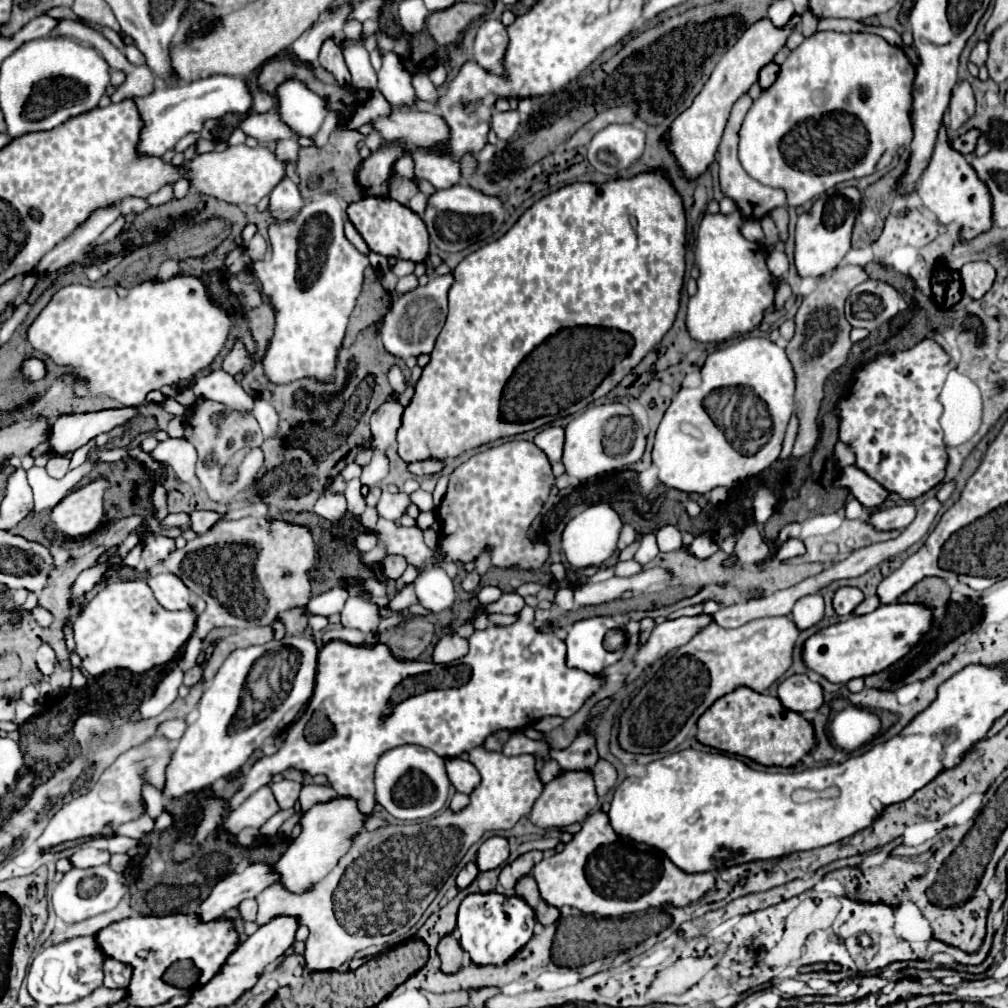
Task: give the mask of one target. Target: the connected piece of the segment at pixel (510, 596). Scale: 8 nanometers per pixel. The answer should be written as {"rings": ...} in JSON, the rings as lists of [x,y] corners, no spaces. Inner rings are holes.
{"rings":[[[504,593],[498,601],[486,607],[486,613],[504,613],[504,615],[518,615],[524,607],[524,599],[518,593]]]}

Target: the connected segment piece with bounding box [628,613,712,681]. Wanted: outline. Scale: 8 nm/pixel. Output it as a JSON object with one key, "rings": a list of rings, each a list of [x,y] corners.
{"rings":[[[700,613],[694,617],[678,617],[656,625],[648,643],[640,647],[640,651],[634,655],[634,669],[628,673],[628,681],[636,679],[646,667],[650,667],[656,659],[664,657],[668,651],[688,643],[698,631],[702,631],[710,623],[712,615]]]}

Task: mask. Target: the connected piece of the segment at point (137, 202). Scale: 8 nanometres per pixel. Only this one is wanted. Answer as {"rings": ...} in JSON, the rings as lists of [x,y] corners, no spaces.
{"rings":[[[128,197],[128,199],[124,199],[122,201],[122,213],[124,215],[130,215],[130,213],[140,213],[140,211],[144,211],[148,205],[146,205],[146,201],[144,199],[140,199],[140,197]]]}

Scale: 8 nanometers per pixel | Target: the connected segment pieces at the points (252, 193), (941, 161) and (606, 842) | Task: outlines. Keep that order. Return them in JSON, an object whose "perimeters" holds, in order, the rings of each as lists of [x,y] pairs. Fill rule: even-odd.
{"perimeters":[[[[236,145],[228,147],[226,151],[212,151],[196,155],[192,161],[188,161],[188,173],[192,187],[200,193],[214,195],[222,201],[236,203],[236,205],[256,205],[260,199],[268,197],[272,189],[280,183],[280,179],[286,177],[286,161],[278,159],[274,151],[268,147],[248,147],[248,145]]],[[[944,127],[938,133],[934,155],[922,173],[918,195],[924,207],[932,211],[942,225],[960,225],[960,237],[966,241],[992,229],[992,195],[988,195],[988,187],[984,187],[984,181],[976,175],[968,159],[950,147]]],[[[602,811],[592,813],[560,853],[536,863],[534,879],[548,905],[570,905],[584,913],[596,913],[602,917],[644,911],[664,903],[688,905],[714,887],[712,873],[706,871],[688,875],[686,871],[680,871],[660,849],[616,835],[610,827],[608,815]]]]}

